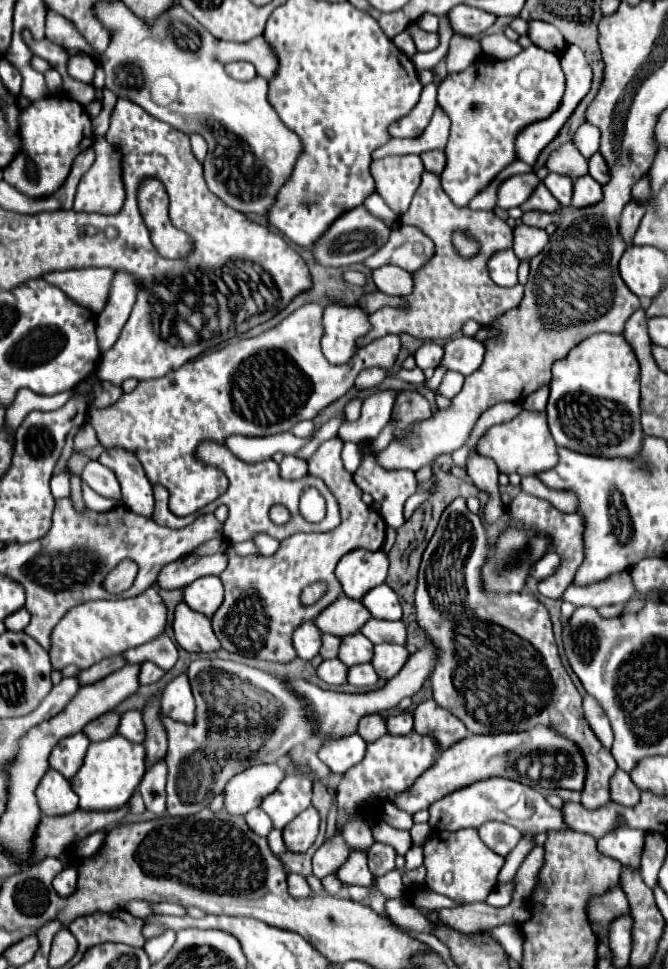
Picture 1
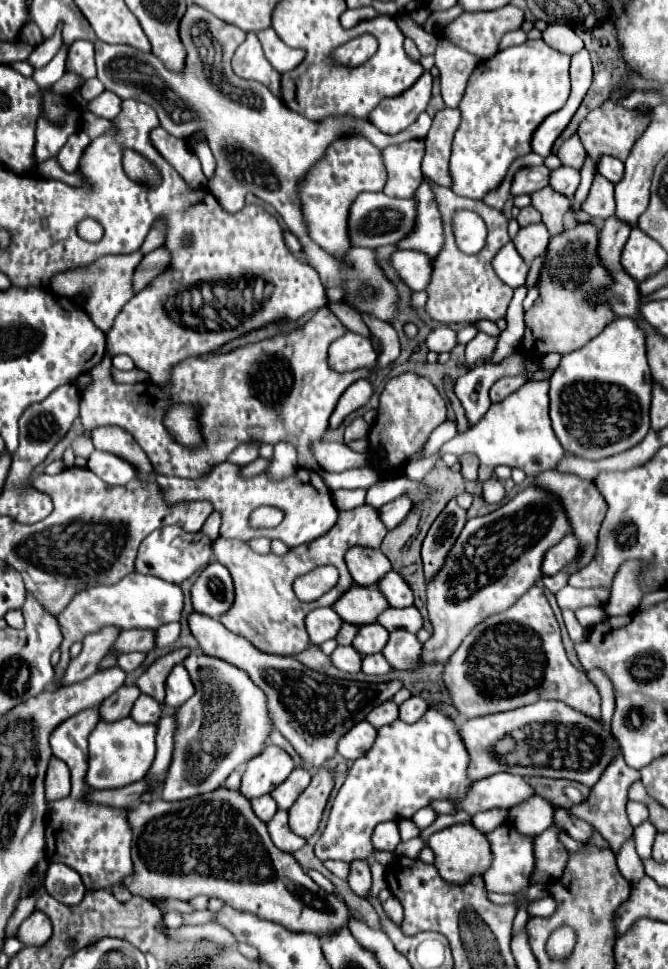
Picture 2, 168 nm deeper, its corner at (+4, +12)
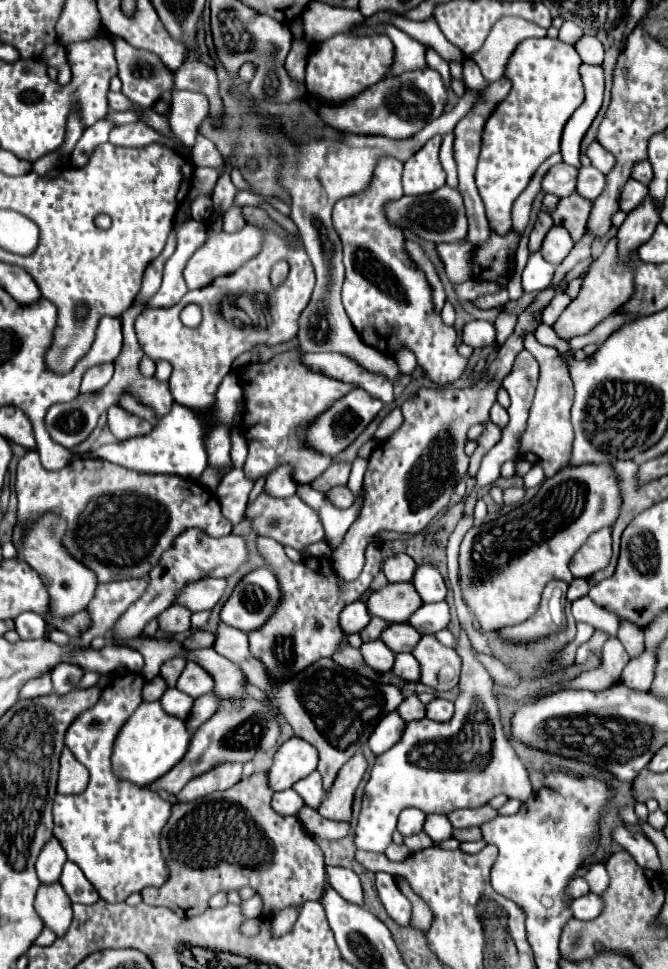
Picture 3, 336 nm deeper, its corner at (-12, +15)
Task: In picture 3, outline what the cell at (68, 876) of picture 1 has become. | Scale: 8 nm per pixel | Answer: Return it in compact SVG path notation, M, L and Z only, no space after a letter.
M66 862L64 864L62 876L60 876L60 884L64 886L64 890L66 890L66 894L70 896L72 902L94 904L100 898L98 892L88 882L88 878L82 874L82 870L74 862Z

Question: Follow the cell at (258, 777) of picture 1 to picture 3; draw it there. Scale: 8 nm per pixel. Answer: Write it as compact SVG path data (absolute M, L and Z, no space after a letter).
M292 736L278 748L274 756L274 764L270 768L270 786L276 792L288 790L298 780L314 772L316 764L318 764L316 748L312 748L312 744L300 740L298 736Z

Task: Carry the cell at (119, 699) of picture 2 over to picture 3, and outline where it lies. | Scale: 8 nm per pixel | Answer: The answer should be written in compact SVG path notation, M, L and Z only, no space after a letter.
M156 676L154 680L148 680L148 682L144 684L144 700L146 700L146 702L160 700L166 690L168 690L168 686L164 684L164 678L162 678L162 676Z

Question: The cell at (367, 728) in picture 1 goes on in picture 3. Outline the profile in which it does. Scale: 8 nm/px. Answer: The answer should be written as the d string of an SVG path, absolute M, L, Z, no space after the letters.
M410 696L406 698L400 706L398 706L400 716L410 722L410 720L422 720L426 716L426 706L418 700L418 696Z

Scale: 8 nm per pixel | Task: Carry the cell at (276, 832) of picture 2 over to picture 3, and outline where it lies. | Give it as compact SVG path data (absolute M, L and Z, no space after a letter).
M304 806L302 812L298 812L298 820L302 822L302 826L308 834L322 836L328 840L344 838L350 832L350 822L334 822L334 820L322 818L322 816L318 816L316 810L312 810L308 806Z

